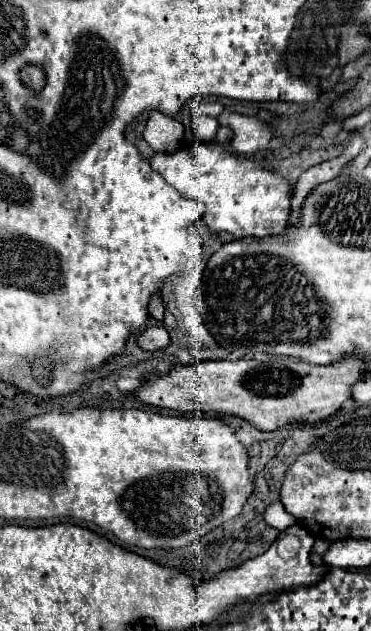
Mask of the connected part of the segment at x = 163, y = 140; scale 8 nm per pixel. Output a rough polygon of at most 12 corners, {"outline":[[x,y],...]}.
{"outline":[[153,111],[143,137],[155,151],[175,153],[183,125]]}

